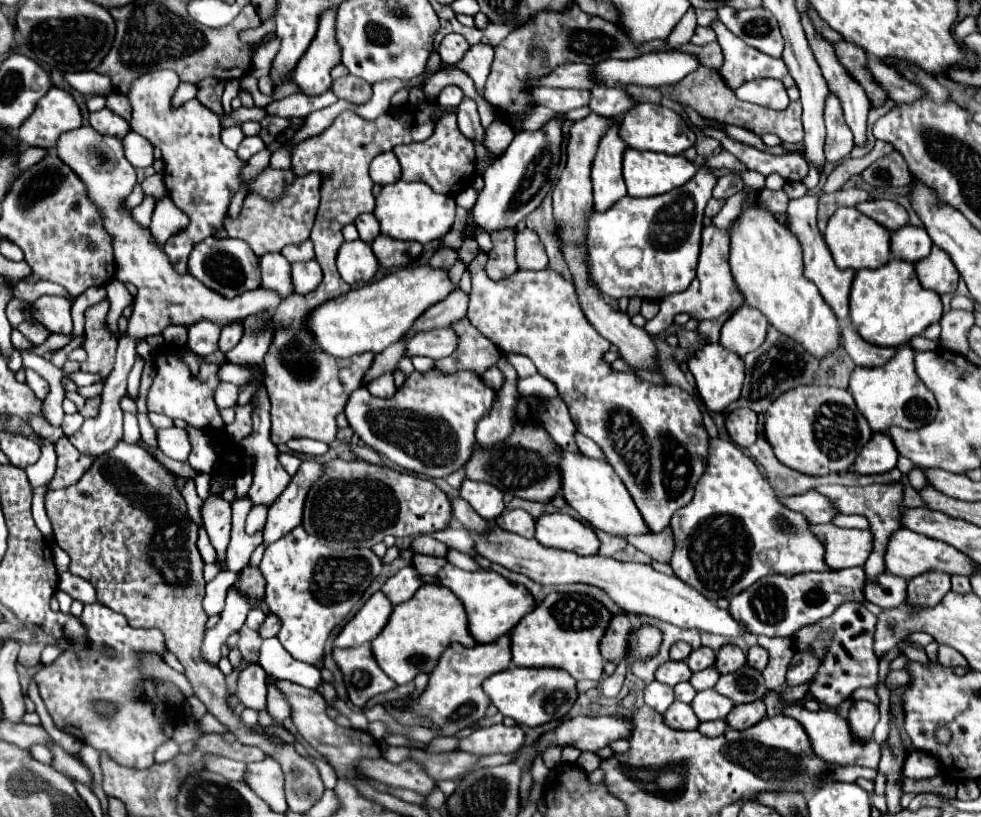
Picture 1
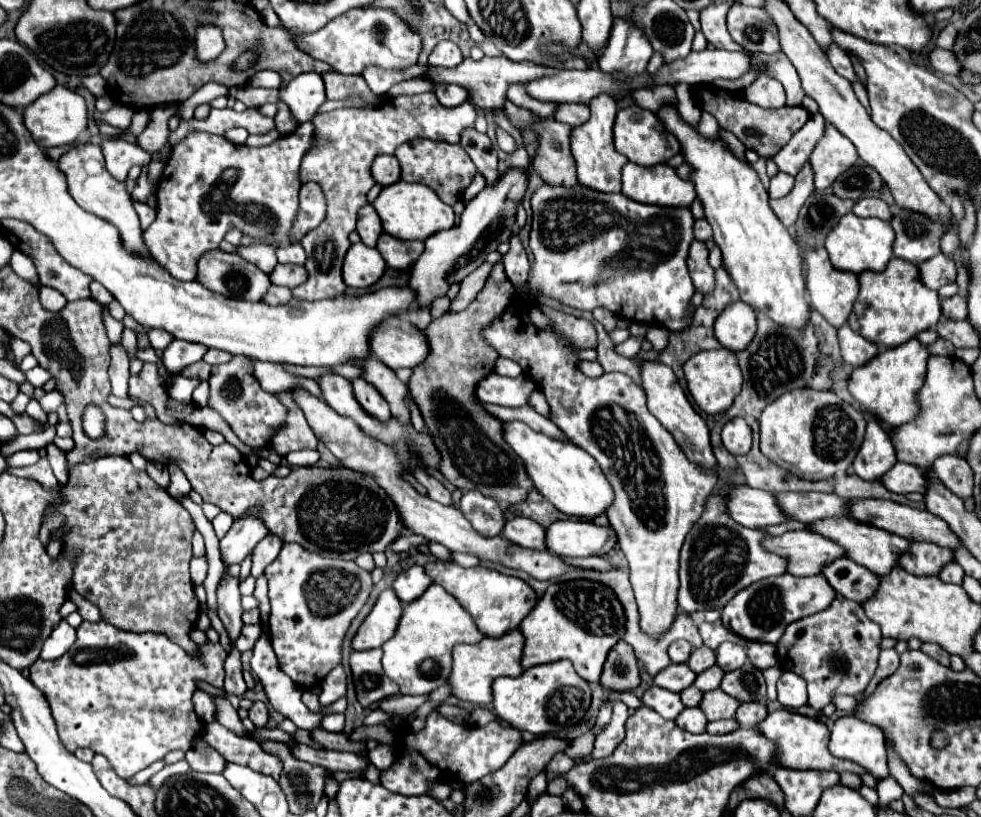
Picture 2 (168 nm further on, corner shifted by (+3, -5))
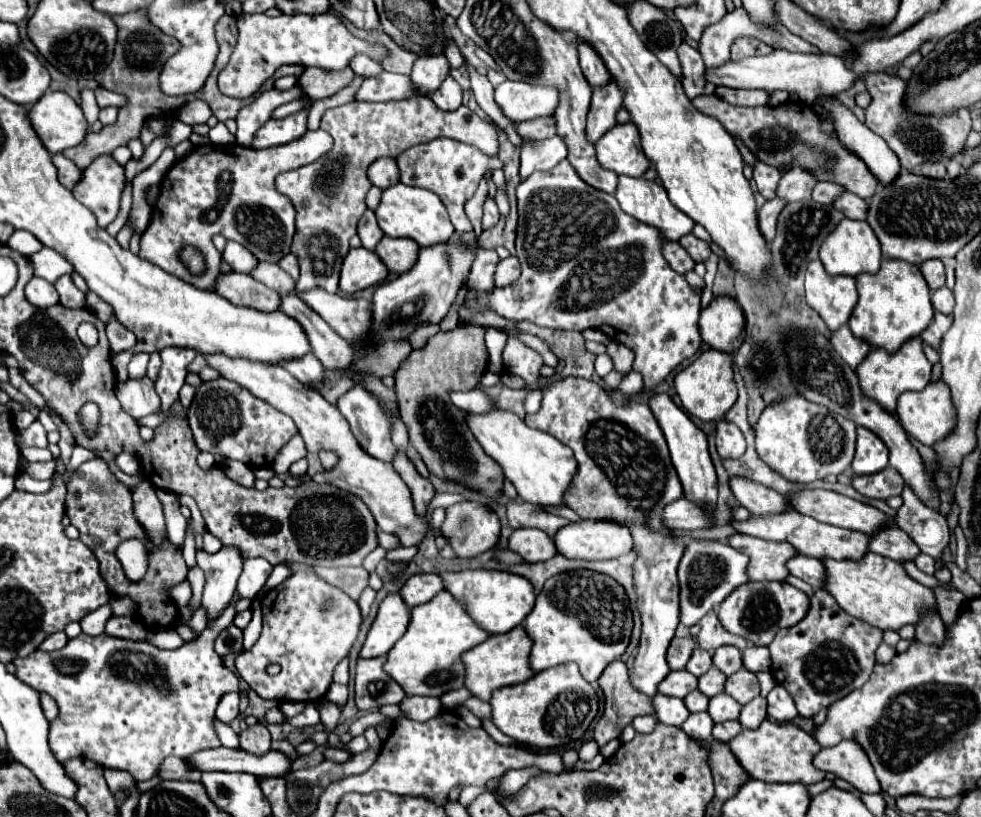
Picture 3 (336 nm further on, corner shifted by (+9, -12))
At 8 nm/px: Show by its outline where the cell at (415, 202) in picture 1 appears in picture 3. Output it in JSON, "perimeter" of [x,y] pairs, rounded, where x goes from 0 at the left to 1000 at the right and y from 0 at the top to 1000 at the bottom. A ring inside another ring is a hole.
{"perimeter":[[[404,224],[396,231],[391,231],[389,246],[383,256],[383,266],[385,266],[387,280],[396,290],[418,290],[428,302],[455,297],[463,285],[463,278],[457,268],[455,253],[453,253],[453,248],[449,246],[449,241],[444,236],[428,231],[428,229],[416,229],[412,224]]]}

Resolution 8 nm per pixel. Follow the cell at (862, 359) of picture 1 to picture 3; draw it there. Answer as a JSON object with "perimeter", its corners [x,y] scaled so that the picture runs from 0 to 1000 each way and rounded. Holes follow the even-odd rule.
{"perimeter":[[[860,398],[860,400],[854,403],[854,405],[850,405],[850,408],[846,410],[846,420],[850,422],[850,427],[856,432],[856,437],[858,437],[869,452],[873,452],[873,449],[877,447],[877,442],[879,442],[879,439],[885,435],[885,430],[887,430],[887,422],[885,422],[883,417],[875,415],[875,412],[871,412],[864,398]]]}

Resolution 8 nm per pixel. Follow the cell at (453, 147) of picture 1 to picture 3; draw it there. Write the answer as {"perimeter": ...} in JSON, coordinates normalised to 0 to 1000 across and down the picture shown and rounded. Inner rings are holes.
{"perimeter":[[[446,168],[444,173],[422,177],[422,180],[414,182],[412,187],[408,187],[404,192],[404,197],[408,204],[410,224],[420,226],[420,229],[438,231],[453,246],[459,271],[467,285],[481,283],[481,273],[477,271],[477,266],[473,261],[473,248],[483,239],[483,234],[487,231],[487,224],[495,214],[495,209],[512,202],[508,197],[508,192],[497,192],[489,182],[483,182],[481,177],[463,173],[463,170],[455,170],[455,168]]]}

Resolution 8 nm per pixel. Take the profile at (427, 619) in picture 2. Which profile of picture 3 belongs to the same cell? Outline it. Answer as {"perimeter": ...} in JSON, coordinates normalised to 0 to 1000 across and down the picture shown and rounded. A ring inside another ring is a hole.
{"perimeter":[[[451,723],[440,736],[420,745],[420,760],[412,780],[398,794],[391,821],[400,826],[418,853],[449,853],[459,843],[473,841],[475,819],[471,812],[471,799],[493,787],[497,780],[497,772],[487,767],[481,755],[477,755],[475,745],[457,723]]]}

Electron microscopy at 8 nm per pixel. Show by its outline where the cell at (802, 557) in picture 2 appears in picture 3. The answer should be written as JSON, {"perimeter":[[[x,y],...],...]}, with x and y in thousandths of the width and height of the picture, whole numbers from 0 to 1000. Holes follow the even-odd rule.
{"perimeter":[[[754,652],[746,655],[742,667],[765,682],[760,694],[765,711],[799,711],[803,706],[801,687],[811,677],[803,665],[781,662]]]}

